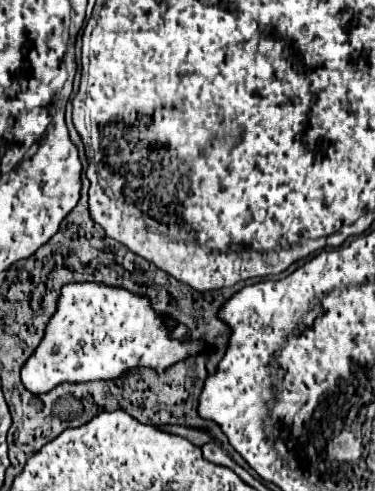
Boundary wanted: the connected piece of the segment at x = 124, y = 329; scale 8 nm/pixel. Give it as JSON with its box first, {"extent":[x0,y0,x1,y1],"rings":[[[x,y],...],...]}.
{"extent":[22,281,212,393],"rings":[[[94,281],[94,283],[66,283],[66,285],[60,289],[60,297],[58,297],[58,301],[56,301],[56,311],[54,311],[54,315],[50,317],[50,321],[48,321],[48,325],[46,325],[46,333],[44,333],[42,341],[38,343],[38,347],[34,349],[34,353],[28,357],[28,361],[22,365],[22,383],[24,383],[24,387],[26,387],[28,391],[32,391],[32,393],[48,393],[50,389],[54,389],[56,385],[60,385],[60,383],[64,383],[64,381],[70,381],[70,383],[114,381],[114,379],[124,377],[126,373],[130,373],[130,371],[136,369],[136,367],[148,367],[148,369],[152,369],[152,371],[156,371],[156,373],[164,373],[166,369],[170,369],[170,367],[176,365],[178,361],[184,361],[184,359],[194,357],[194,355],[208,353],[208,351],[212,349],[206,341],[202,341],[202,339],[192,339],[192,335],[186,335],[186,337],[182,337],[182,339],[172,339],[174,327],[168,327],[168,325],[166,325],[166,319],[168,319],[168,315],[158,313],[158,311],[152,307],[150,299],[146,299],[146,295],[132,293],[132,291],[124,289],[124,287],[110,287],[110,285],[106,285],[106,283],[96,283],[96,281]]]}

